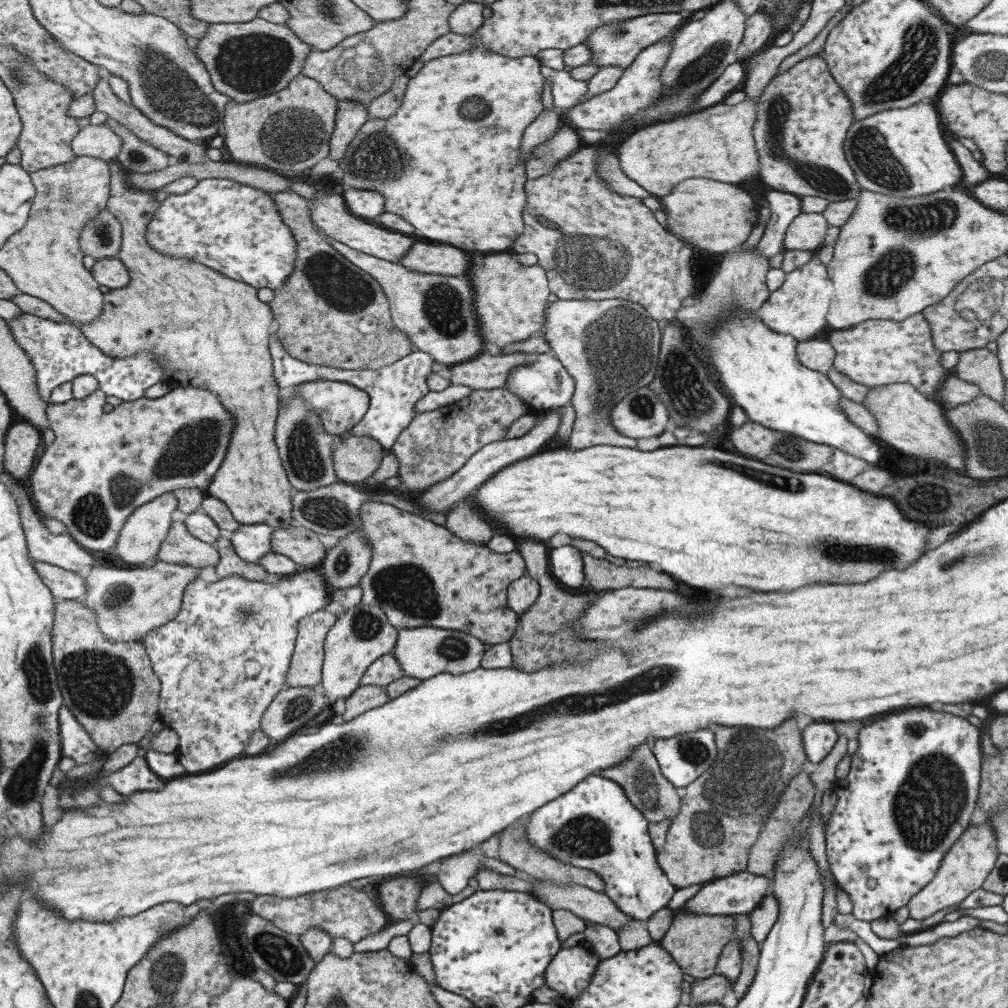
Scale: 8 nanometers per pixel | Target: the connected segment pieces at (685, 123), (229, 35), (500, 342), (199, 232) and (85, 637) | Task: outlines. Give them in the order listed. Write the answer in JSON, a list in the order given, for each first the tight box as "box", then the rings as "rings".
[{"box":[615,97,759,197],"rings":[[[759,97],[755,99],[745,99],[735,105],[725,105],[725,103],[717,103],[713,106],[696,111],[697,114],[689,114],[689,116],[683,116],[683,118],[677,118],[677,120],[671,120],[671,122],[661,122],[661,124],[655,124],[655,126],[649,126],[649,128],[637,128],[634,132],[627,135],[615,148],[616,157],[618,160],[619,168],[621,172],[635,184],[639,185],[640,188],[647,191],[649,194],[653,194],[656,197],[662,197],[669,194],[670,188],[673,184],[685,180],[685,178],[711,178],[711,180],[719,180],[719,182],[729,182],[729,184],[737,184],[741,180],[749,180],[753,176],[758,174],[758,156],[754,148],[754,141],[752,140],[752,122],[754,121],[754,112],[756,111],[756,102]]]},{"box":[192,17,313,103],"rings":[[[258,17],[245,23],[209,23],[204,31],[205,34],[192,51],[207,69],[213,90],[240,103],[259,99],[286,88],[291,79],[300,74],[305,57],[313,50],[308,44],[301,42],[286,25],[272,24]]]},{"box":[464,253,549,348],"rings":[[[488,253],[484,254],[481,264],[469,262],[464,276],[472,286],[472,306],[478,322],[478,334],[484,343],[491,342],[501,348],[540,334],[542,324],[546,323],[549,289],[545,271],[539,265],[523,266],[512,257],[512,253]]]},{"box":[147,178,296,289],"rings":[[[204,178],[185,194],[169,195],[158,202],[147,226],[148,245],[165,256],[186,258],[212,268],[223,276],[248,284],[254,289],[279,288],[293,272],[296,259],[296,242],[283,224],[278,208],[265,191],[231,179]]]},{"box":[50,600,159,752],"rings":[[[80,600],[54,603],[50,630],[52,665],[65,706],[85,728],[90,739],[108,752],[122,744],[137,744],[159,719],[157,676],[151,674],[150,660],[141,641],[107,640],[97,628],[94,612]]]}]

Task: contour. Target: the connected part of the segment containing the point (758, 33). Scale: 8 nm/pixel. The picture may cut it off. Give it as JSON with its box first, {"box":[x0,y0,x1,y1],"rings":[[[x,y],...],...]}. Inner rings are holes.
{"box":[739,11,771,60],"rings":[[[756,11],[745,20],[745,29],[739,49],[741,60],[745,60],[751,53],[757,52],[767,44],[771,38],[771,14]]]}

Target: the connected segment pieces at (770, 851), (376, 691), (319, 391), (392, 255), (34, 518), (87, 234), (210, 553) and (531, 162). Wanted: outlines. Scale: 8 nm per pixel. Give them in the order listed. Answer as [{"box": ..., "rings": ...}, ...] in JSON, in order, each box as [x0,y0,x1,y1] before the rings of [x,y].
[{"box":[746,771,818,878],"rings":[[[801,771],[789,779],[789,784],[782,790],[778,796],[776,805],[773,810],[766,816],[765,824],[760,826],[755,842],[750,846],[746,870],[756,875],[763,875],[765,878],[773,876],[773,865],[780,854],[780,848],[784,842],[791,837],[793,828],[798,826],[799,821],[805,814],[805,811],[812,804],[813,798],[818,796],[814,786],[805,772]]]},{"box":[341,685,387,722],"rings":[[[360,685],[344,700],[345,712],[341,718],[343,722],[351,720],[354,716],[386,704],[387,700],[385,687]]]},{"box":[279,380,368,437],"rings":[[[310,380],[309,382],[302,382],[301,384],[281,390],[279,405],[281,403],[288,403],[295,395],[299,395],[308,404],[310,411],[317,413],[323,431],[334,437],[353,429],[368,409],[367,393],[354,387],[352,384],[341,381]]]},{"box":[308,193,414,263],"rings":[[[323,193],[322,195],[308,201],[310,220],[313,227],[325,238],[336,240],[341,244],[346,244],[349,248],[364,252],[369,256],[375,256],[381,260],[397,263],[398,260],[408,251],[408,248],[414,243],[411,236],[395,233],[373,224],[369,220],[353,216],[348,211],[342,196],[339,193]]]},{"box":[5,478,95,573],"rings":[[[7,478],[5,483],[8,483],[9,493],[13,493],[15,502],[17,502],[21,528],[24,532],[25,542],[28,546],[27,552],[31,562],[43,562],[75,573],[78,573],[82,568],[91,568],[91,564],[95,562],[95,553],[79,546],[67,532],[57,535],[48,532],[43,522],[39,520],[39,512],[31,506],[29,496],[21,485],[11,478]]]},{"box":[79,208,120,259],"rings":[[[106,208],[85,222],[79,232],[80,251],[94,259],[114,258],[120,244],[120,224]]]},{"box":[157,521,219,569],"rings":[[[173,521],[163,542],[159,545],[157,558],[166,564],[188,565],[193,569],[217,565],[219,555],[213,544],[197,540],[187,532],[183,522]]]},{"box":[524,111,583,179],"rings":[[[560,111],[559,117],[555,132],[530,152],[524,164],[527,179],[539,178],[551,172],[564,158],[583,145],[576,128],[565,118],[565,111]]]}]

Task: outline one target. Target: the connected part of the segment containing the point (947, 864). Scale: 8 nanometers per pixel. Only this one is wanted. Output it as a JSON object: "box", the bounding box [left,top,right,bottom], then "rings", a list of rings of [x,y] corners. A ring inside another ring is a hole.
{"box":[906,822,998,920],"rings":[[[990,822],[982,824],[969,823],[949,850],[941,857],[933,878],[906,904],[908,918],[923,920],[944,908],[958,905],[971,892],[980,888],[985,877],[994,867],[998,850],[993,838]]]}

